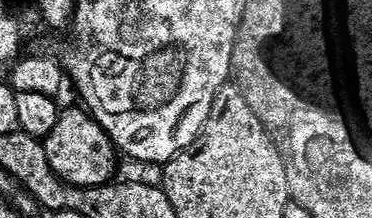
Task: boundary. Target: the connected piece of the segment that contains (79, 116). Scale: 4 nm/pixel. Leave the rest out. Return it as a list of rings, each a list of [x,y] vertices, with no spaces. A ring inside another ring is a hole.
[[[66,107],[61,111],[60,117],[54,125],[54,130],[43,139],[46,158],[67,184],[79,188],[100,188],[109,183],[116,172],[116,156],[118,149],[106,134],[106,130],[83,107]]]

